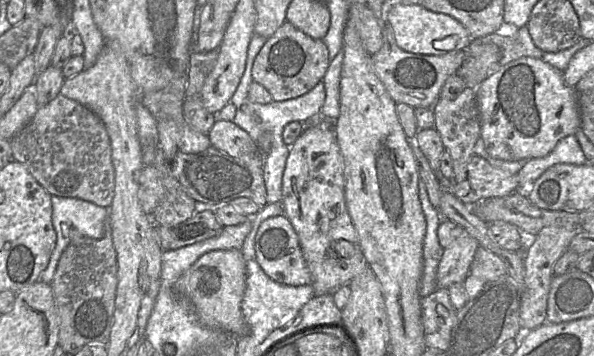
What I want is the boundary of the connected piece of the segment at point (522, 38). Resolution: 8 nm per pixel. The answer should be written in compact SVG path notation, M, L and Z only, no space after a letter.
M527 25L519 28L512 36L506 37L495 32L484 37L473 39L473 44L487 43L493 43L500 48L502 55L499 61L499 67L522 57L542 59L545 53L534 45Z

